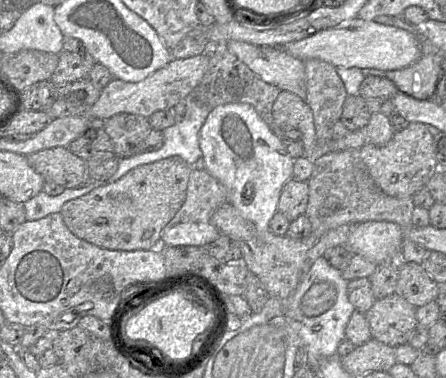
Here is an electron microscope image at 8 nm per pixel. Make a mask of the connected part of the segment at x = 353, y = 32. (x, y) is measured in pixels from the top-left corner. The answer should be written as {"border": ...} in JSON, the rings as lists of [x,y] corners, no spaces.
{"border":[[[356,17],[356,18],[343,21],[335,27],[318,31],[304,39],[290,42],[284,47],[274,47],[274,48],[283,48],[286,52],[288,52],[292,56],[299,58],[301,60],[320,59],[320,60],[330,63],[336,68],[351,68],[351,67],[356,67],[359,69],[374,68],[374,69],[389,71],[389,70],[398,70],[398,69],[405,68],[413,64],[415,61],[417,61],[422,55],[421,43],[422,43],[421,36],[417,36],[417,34],[413,34],[407,30],[400,29],[394,26],[383,25],[383,24],[376,23],[374,21],[367,21],[359,17]]]}

